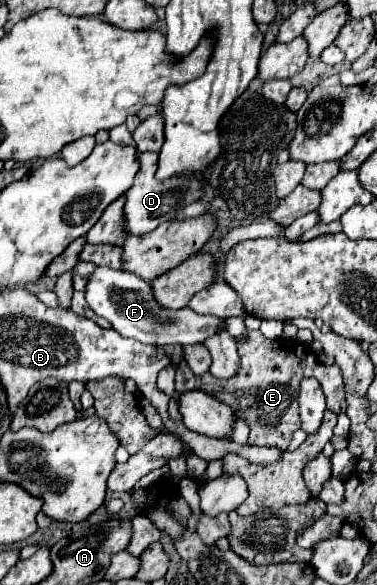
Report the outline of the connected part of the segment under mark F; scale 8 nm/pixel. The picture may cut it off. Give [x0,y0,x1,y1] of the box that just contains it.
[86,266,226,346]

